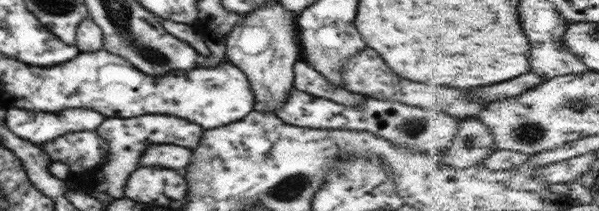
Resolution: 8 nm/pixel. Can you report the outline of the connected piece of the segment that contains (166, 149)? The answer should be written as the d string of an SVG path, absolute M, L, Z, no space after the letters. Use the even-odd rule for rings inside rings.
M149 144L147 152L141 156L141 166L161 166L161 168L185 168L191 162L191 150L173 144Z

